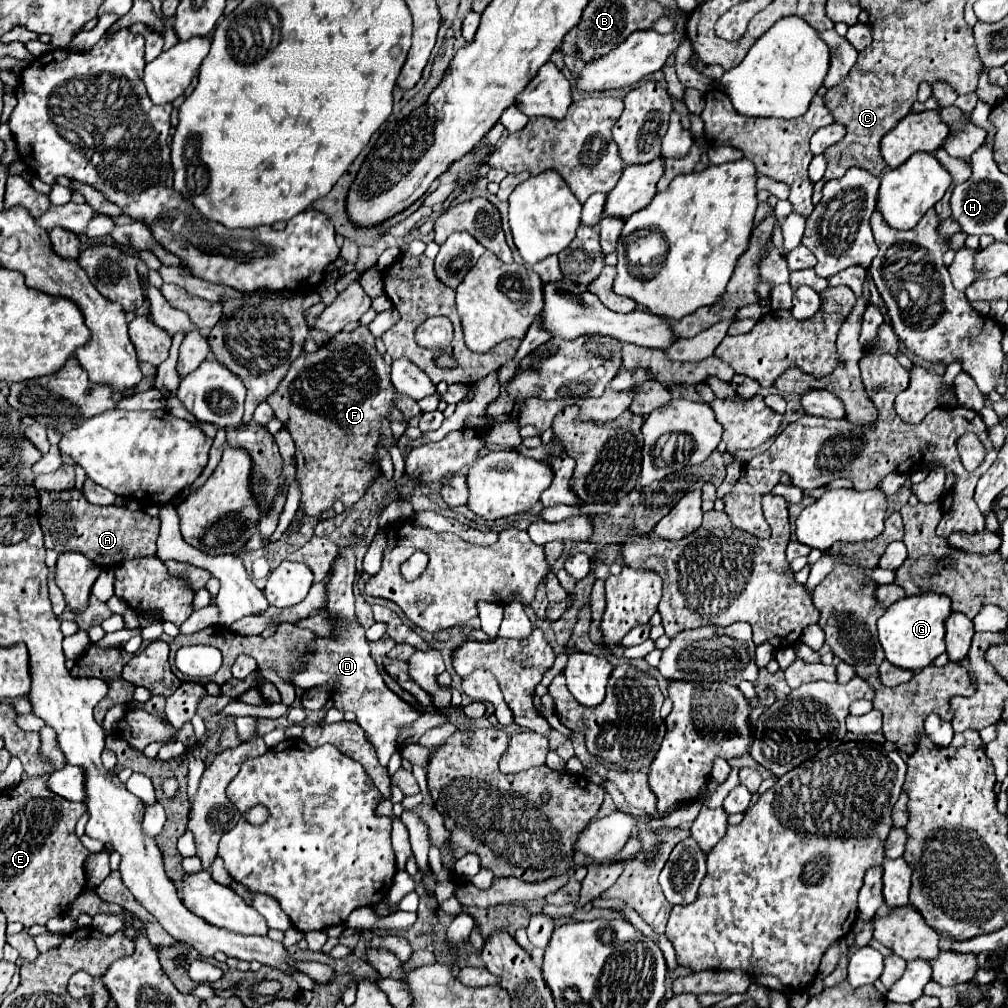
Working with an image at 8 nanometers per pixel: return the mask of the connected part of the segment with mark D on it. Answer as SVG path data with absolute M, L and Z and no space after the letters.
M344 549L340 553L340 561L336 561L336 569L332 571L332 581L328 583L328 613L336 617L336 637L334 639L318 639L314 647L314 655L308 659L308 667L302 673L296 673L292 677L292 683L302 689L310 689L316 685L334 683L332 701L334 707L344 711L352 711L356 715L356 721L362 725L362 729L368 733L368 739L372 745L376 745L378 759L382 765L388 765L390 757L400 749L398 735L402 727L410 727L420 715L422 709L412 707L404 699L400 699L394 691L390 691L376 667L376 661L370 655L368 639L364 637L364 629L356 623L354 615L354 593L352 585L356 579L356 567L354 567L354 551Z

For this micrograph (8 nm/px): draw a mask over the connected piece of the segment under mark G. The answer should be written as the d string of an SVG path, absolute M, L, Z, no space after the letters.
M934 591L910 595L890 605L886 613L878 619L880 643L884 647L886 659L892 665L912 671L922 671L924 667L932 665L938 655L946 653L944 635L946 635L946 619L950 617L950 613L952 613L952 599L948 595L940 595Z

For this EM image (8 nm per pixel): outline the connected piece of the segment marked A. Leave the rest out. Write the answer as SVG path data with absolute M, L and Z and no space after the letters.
M78 489L66 491L38 491L40 499L40 527L46 549L58 553L80 551L88 555L100 569L118 569L122 563L156 555L156 539L160 533L160 519L144 511L130 511L116 505L94 505Z

